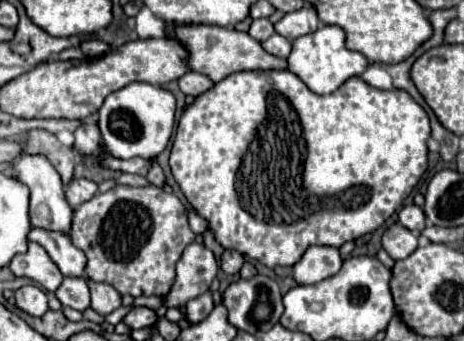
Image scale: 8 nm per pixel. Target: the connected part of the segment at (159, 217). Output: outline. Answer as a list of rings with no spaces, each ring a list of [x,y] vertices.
[[[121,186],[107,190],[105,194],[95,194],[89,202],[83,202],[73,214],[71,242],[85,252],[87,268],[85,274],[93,282],[111,284],[119,294],[137,296],[161,296],[165,298],[175,282],[175,264],[181,258],[185,246],[195,240],[187,224],[185,206],[175,194],[167,194],[157,186]]]

